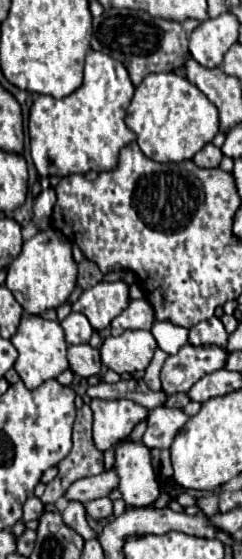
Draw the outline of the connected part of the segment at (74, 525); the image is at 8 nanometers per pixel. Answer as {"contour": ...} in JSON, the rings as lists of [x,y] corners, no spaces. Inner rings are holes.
{"contour":[[[69,502],[67,508],[61,512],[65,526],[69,526],[71,530],[75,530],[83,540],[95,538],[97,534],[89,528],[87,524],[87,516],[85,516],[85,506],[81,502]]]}

